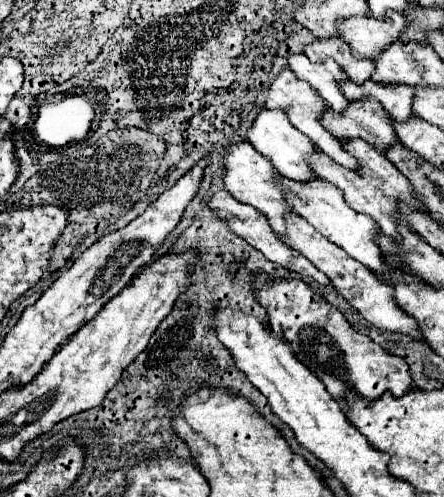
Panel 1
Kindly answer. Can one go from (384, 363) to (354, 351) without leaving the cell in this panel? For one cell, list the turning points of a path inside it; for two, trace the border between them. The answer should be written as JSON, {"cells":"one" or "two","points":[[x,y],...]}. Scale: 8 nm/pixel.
{"cells":"one","points":[[367,358]]}

